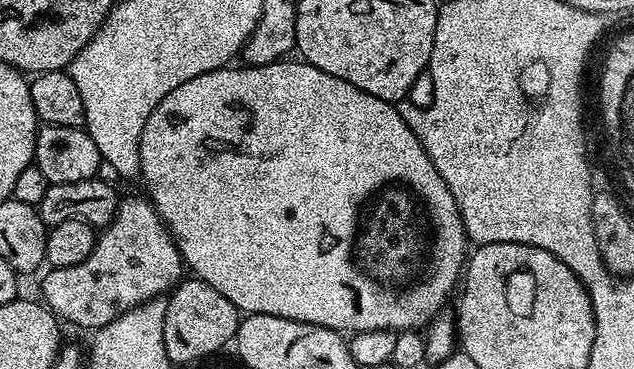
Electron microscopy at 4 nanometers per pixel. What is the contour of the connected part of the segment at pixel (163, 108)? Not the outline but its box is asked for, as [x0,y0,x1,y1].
[139,61,469,334]

